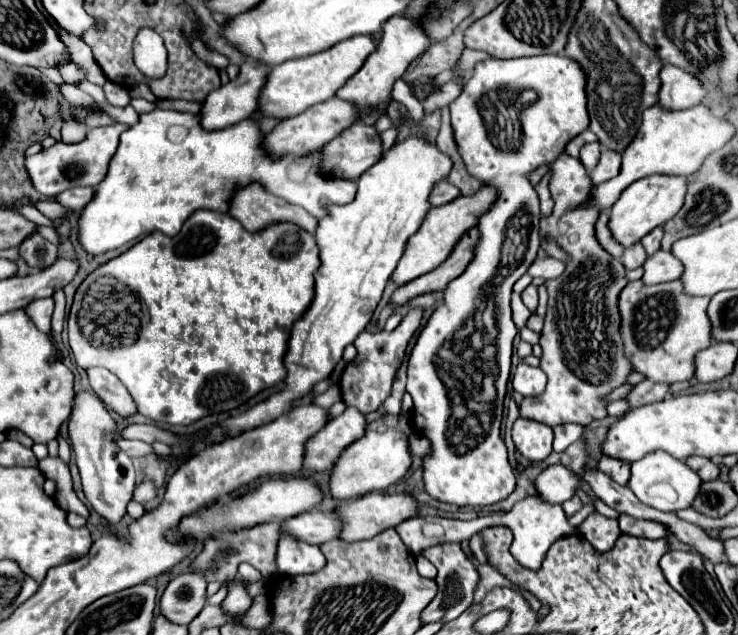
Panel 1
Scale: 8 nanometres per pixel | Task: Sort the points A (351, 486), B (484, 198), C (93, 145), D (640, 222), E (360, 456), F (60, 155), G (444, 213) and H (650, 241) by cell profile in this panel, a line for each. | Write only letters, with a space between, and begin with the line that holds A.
A E
B G
C F
D
H

